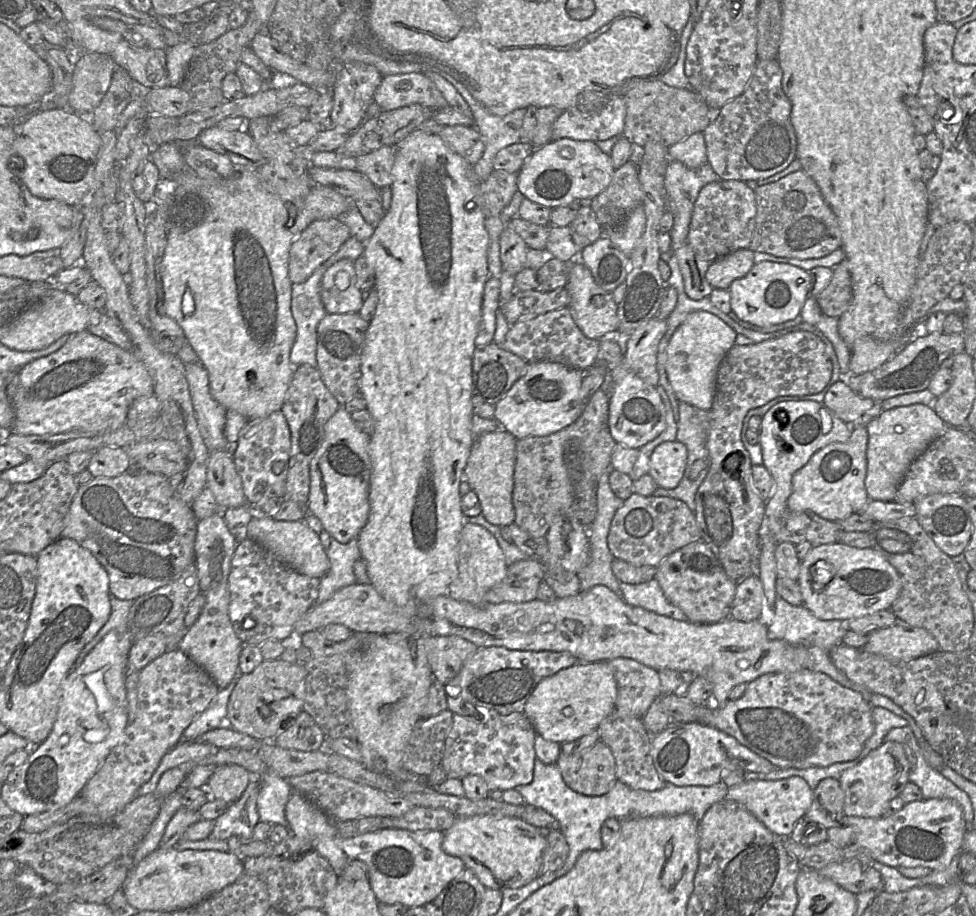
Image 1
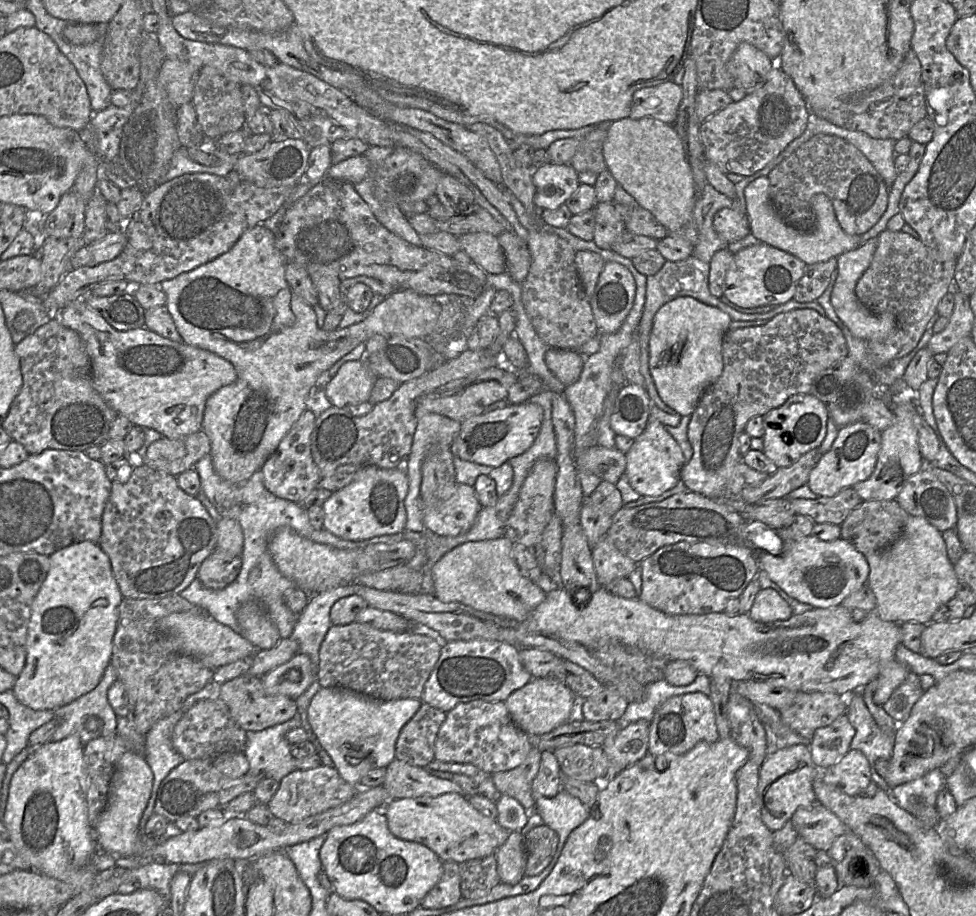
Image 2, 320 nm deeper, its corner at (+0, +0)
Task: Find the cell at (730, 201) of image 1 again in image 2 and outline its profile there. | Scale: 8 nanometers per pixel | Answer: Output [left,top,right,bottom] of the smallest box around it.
[713,208,750,244]

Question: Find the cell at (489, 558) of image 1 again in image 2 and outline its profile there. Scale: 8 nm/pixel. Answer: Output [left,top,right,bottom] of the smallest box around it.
[422,483,482,536]

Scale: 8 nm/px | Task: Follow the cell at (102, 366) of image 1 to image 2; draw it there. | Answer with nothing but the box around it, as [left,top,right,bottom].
[58,299,237,439]

